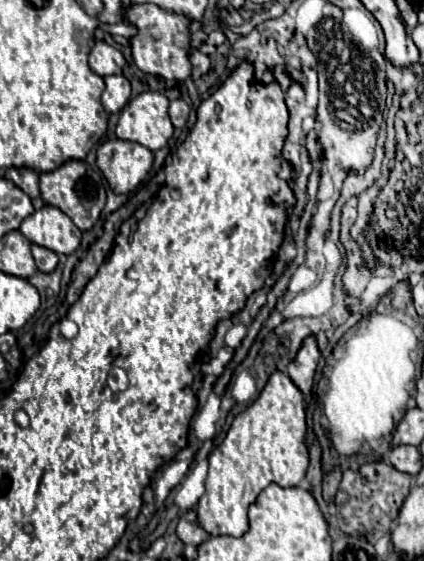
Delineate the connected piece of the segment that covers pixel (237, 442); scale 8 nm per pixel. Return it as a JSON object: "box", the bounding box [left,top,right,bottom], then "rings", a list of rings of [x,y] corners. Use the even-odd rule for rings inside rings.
{"box":[197,371,309,537],"rings":[[[275,371],[261,395],[233,419],[223,443],[209,455],[205,493],[197,507],[199,525],[213,537],[245,535],[249,531],[247,509],[269,483],[297,487],[305,479],[309,467],[305,433],[303,393],[293,385],[289,375]]]}

